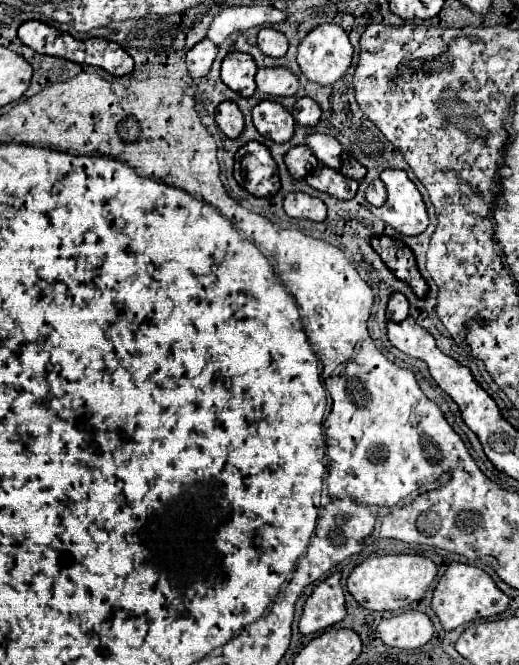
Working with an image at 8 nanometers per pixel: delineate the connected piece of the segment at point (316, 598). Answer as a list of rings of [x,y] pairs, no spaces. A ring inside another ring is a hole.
[[[334,572],[314,588],[314,592],[304,604],[304,614],[298,624],[298,630],[302,634],[314,634],[318,630],[324,630],[346,616],[340,578],[342,574]]]

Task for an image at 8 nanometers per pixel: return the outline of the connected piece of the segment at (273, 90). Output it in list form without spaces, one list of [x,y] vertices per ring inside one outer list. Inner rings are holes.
[[[260,68],[256,74],[258,92],[270,96],[294,96],[298,78],[288,68]]]

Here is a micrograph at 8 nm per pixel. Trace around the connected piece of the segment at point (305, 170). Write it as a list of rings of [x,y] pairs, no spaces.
[[[296,146],[296,148],[292,148],[284,156],[284,162],[286,162],[290,174],[296,180],[304,180],[318,166],[318,160],[312,154],[312,150],[308,150],[308,146]]]

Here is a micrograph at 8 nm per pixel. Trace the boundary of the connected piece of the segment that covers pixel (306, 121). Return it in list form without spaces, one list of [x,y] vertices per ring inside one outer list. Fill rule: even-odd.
[[[300,98],[294,104],[294,118],[304,128],[314,128],[320,122],[320,106],[312,98]]]

